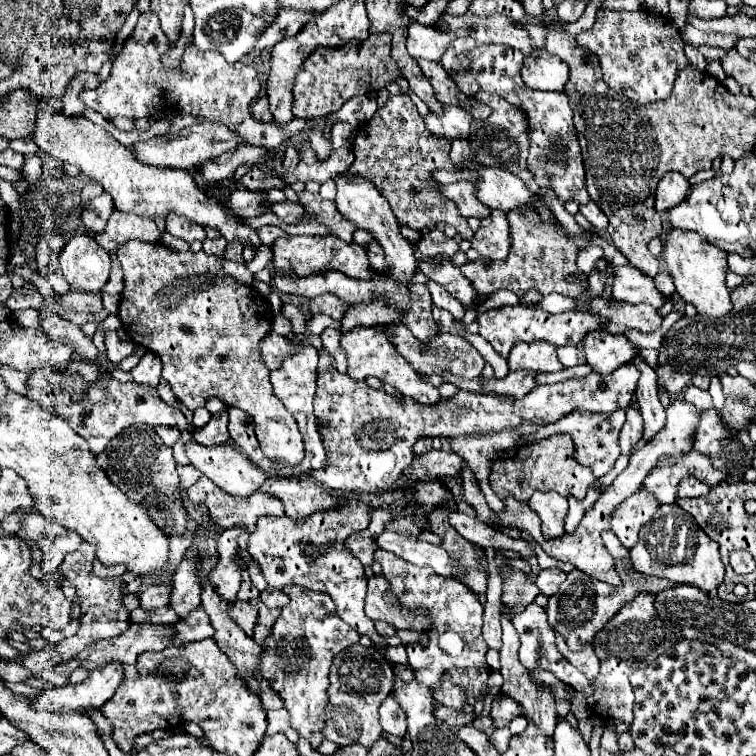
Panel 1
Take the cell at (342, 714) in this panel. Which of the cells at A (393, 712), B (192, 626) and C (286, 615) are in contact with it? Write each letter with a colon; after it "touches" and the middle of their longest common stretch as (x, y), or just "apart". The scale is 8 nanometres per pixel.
A: touches (378, 710)
B: apart
C: touches (329, 685)

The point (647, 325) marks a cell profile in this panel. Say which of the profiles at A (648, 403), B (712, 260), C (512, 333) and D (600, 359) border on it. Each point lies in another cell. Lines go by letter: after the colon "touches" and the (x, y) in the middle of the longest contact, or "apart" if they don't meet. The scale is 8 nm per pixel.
A: apart
B: apart
C: touches (597, 316)
D: touches (610, 332)

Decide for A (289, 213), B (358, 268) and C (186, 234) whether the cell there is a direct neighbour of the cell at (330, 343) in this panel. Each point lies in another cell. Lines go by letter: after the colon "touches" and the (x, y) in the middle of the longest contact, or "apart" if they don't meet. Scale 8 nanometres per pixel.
A: apart
B: apart
C: apart

